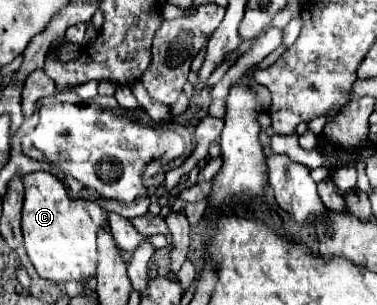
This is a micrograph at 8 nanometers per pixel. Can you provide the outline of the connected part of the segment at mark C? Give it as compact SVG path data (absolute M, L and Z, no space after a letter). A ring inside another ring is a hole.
M46 171L24 175L24 187L22 233L26 253L38 275L52 283L88 281L96 277L96 237L98 231L108 225L108 213L94 201L70 199L66 187Z

